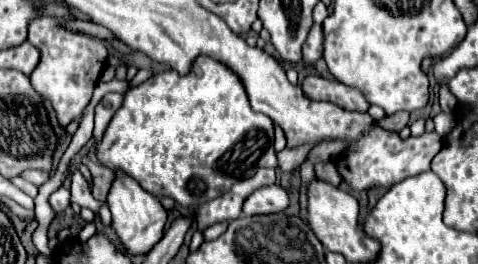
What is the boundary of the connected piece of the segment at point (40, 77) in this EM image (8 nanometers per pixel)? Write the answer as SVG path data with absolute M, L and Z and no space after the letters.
M39 16L29 22L29 34L27 34L27 40L41 54L41 60L31 74L31 84L41 94L43 100L51 102L61 126L67 126L71 120L81 116L83 108L91 100L93 88L101 76L101 70L109 54L103 40L67 30L61 26L65 22L73 22L73 18L71 16L65 16L65 18Z

